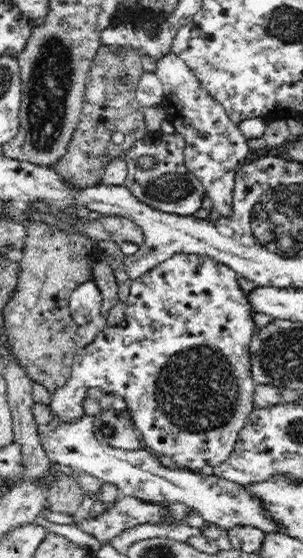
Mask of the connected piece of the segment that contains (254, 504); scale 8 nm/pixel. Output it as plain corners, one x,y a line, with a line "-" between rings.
34,404
33,413
39,428
45,432
41,442
51,460
71,468
80,468
102,479
104,483
115,483
122,496
135,497
154,504
184,503
196,509
211,526
230,531
236,527
252,527
266,535
287,534
286,525
270,513
269,506
258,494
250,493
246,487
214,475
201,475
188,469
170,469
158,461
156,455
147,449
122,450
100,443
94,435
95,416
85,416
69,425
48,427
52,415
46,405

